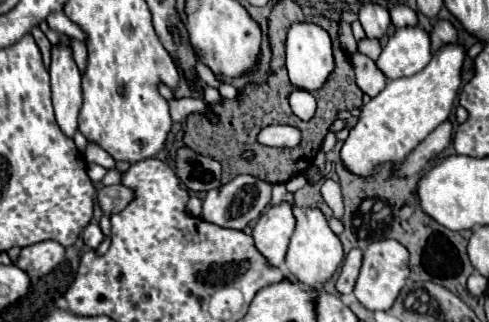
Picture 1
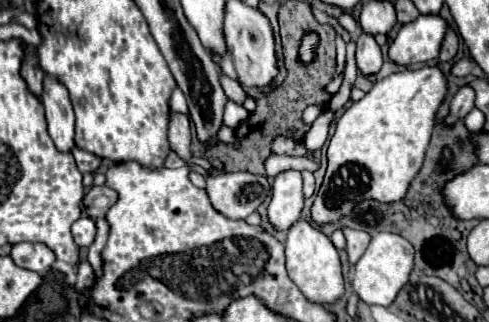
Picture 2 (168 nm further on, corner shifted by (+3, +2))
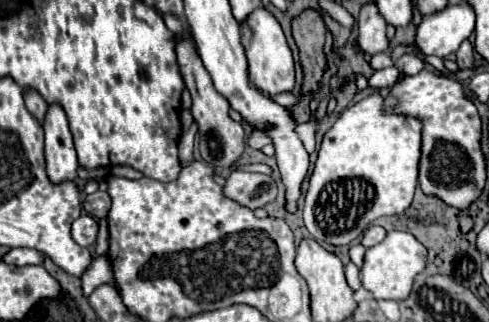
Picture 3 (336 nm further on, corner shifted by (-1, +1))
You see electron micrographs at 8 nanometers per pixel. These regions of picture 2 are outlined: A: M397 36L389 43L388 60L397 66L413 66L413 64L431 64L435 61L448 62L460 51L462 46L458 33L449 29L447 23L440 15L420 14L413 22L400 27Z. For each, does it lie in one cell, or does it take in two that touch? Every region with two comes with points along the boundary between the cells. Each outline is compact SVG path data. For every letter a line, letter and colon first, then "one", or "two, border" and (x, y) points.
A: two, border (448, 29), (445, 31), (440, 44), (437, 60)

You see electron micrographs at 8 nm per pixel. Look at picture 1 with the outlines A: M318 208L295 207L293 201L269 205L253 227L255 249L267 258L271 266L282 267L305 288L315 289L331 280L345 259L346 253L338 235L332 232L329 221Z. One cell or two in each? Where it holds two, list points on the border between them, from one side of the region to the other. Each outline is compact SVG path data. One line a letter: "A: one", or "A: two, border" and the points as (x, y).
A: two, border (295, 207), (292, 210), (295, 221), (294, 229), (288, 240), (283, 266)

